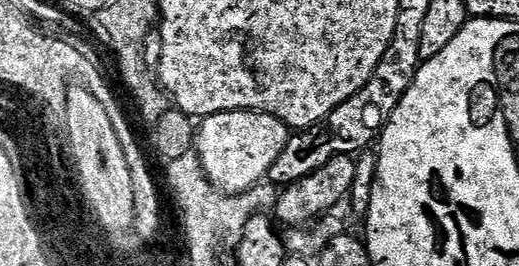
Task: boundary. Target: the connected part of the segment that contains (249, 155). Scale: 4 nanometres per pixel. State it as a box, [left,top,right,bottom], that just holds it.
[194,111,288,195]

